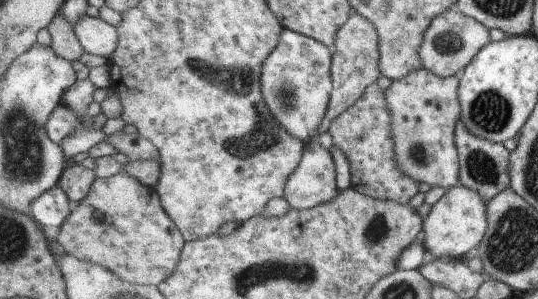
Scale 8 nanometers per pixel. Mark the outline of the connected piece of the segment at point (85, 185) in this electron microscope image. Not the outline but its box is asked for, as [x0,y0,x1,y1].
[59,163,97,205]

